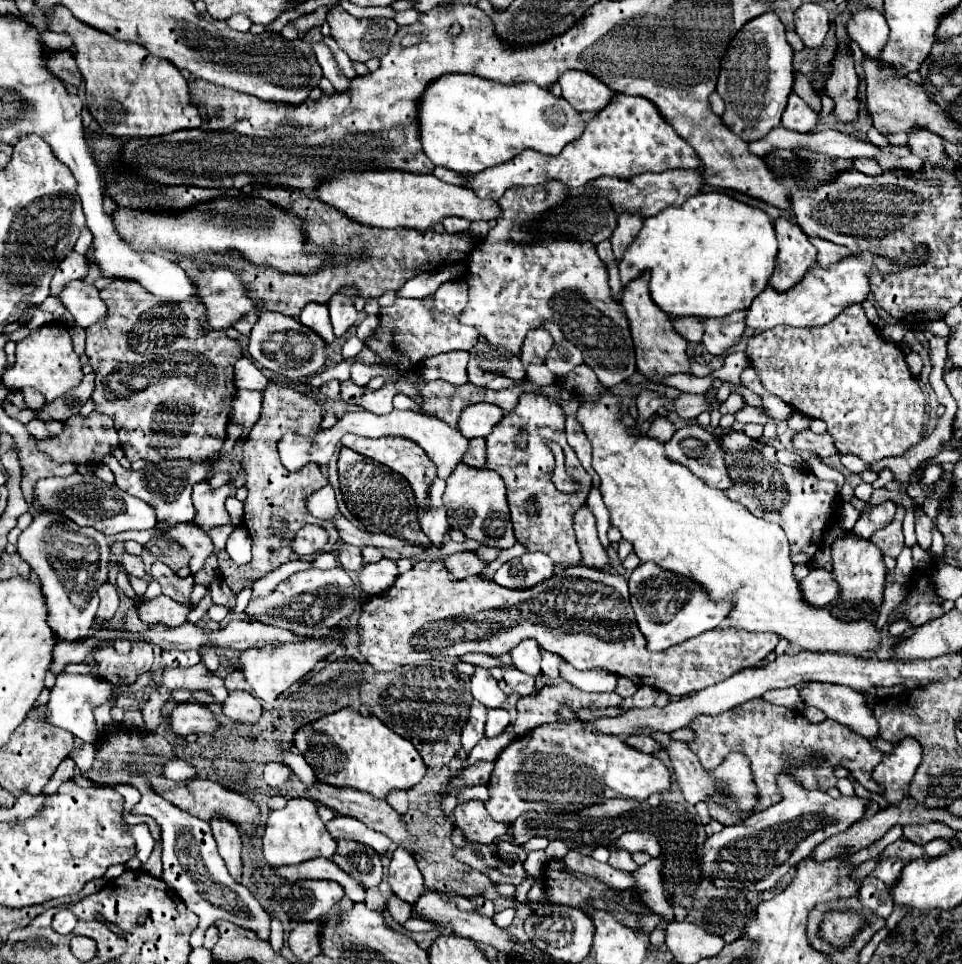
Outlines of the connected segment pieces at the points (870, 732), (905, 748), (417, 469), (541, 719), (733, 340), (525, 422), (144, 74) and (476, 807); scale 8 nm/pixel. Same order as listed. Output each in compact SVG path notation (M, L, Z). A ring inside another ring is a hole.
M809 683L799 693L805 705L821 709L829 719L849 727L863 739L879 737L879 725L873 711L867 707L867 701L859 691L843 685Z
M907 737L901 743L897 743L891 753L885 753L881 763L873 769L873 779L885 785L883 797L891 805L909 795L909 783L919 763L921 763L921 745Z
M351 433L345 434L341 439L342 446L348 447L365 457L371 457L383 465L387 465L389 469L393 469L395 473L401 473L409 485L413 487L413 493L417 497L417 503L423 505L427 495L429 495L429 487L431 487L431 481L437 477L435 469L433 469L433 461L429 461L427 453L413 441L407 441L407 439L401 439L401 437L381 437L381 439L370 439L353 435Z
M537 675L537 687L535 687L537 691L527 695L527 697L521 697L517 703L517 721L513 725L513 733L519 737L523 737L525 733L531 733L539 725L557 721L555 711L559 705L567 705L575 711L579 711L579 709L607 709L607 707L619 707L621 705L621 697L617 693L585 693L585 691L573 687L571 683L563 681L563 679L555 681L555 685L549 685L549 677L545 677L545 683L543 683L543 677L545 675Z
M747 311L731 313L723 319L705 319L703 345L711 355L725 355L727 349L737 345L747 329L745 325Z
M521 393L517 407L503 415L503 419L485 437L487 443L487 463L485 469L493 469L501 475L507 487L507 503L511 509L511 521L517 541L525 551L541 551L549 555L555 563L569 567L581 561L579 547L573 531L573 515L585 505L591 491L591 475L581 467L575 451L565 441L565 413L561 405L543 393ZM521 431L527 431L527 449L519 449L515 439ZM547 441L557 441L567 457L567 473L579 483L579 493L565 495L559 493L551 481L555 459Z
M55 7L47 25L55 33L67 33L77 49L75 59L87 85L87 107L101 129L113 137L161 137L181 129L201 127L197 107L191 103L187 79L179 69L147 53L137 43L117 41L75 19L65 7Z
M467 801L463 805L457 805L453 811L453 819L455 825L463 831L465 839L473 843L493 843L509 829L509 825L491 819L483 801Z

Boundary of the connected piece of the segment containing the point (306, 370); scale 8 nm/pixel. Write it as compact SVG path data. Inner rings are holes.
M261 311L257 313L257 323L249 333L247 355L261 367L297 381L315 375L325 365L325 343L313 331L305 329L297 319L273 311Z

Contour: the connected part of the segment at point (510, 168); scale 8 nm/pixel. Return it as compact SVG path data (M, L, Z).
M615 93L609 105L587 123L581 141L567 145L561 155L541 157L541 153L527 149L505 165L485 169L485 173L467 175L467 183L463 187L475 191L475 195L481 199L497 201L511 187L543 185L553 179L563 181L565 185L581 187L599 177L627 179L645 171L659 173L667 169L699 169L700 166L701 160L693 147L677 137L671 125L665 125L665 121L661 121L661 115L651 101Z

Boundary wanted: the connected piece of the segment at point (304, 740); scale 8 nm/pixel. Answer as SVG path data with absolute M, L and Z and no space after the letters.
M341 709L301 727L295 733L295 747L313 767L319 781L333 787L351 787L377 799L393 789L411 789L425 777L425 763L411 741L387 729L377 717L363 717L355 709Z

